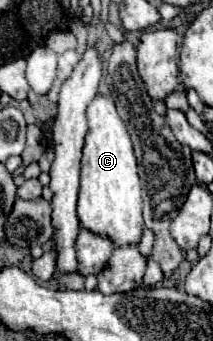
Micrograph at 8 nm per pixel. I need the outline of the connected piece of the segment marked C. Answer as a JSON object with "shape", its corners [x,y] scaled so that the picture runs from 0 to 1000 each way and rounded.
{"shape":[[[446,279],[408,320],[418,384],[399,396],[399,431],[380,460],[380,554],[362,589],[362,630],[399,672],[521,695],[540,718],[653,713],[671,683],[662,625],[662,531],[643,513],[643,472],[606,384],[549,337],[531,290],[512,279]]]}

